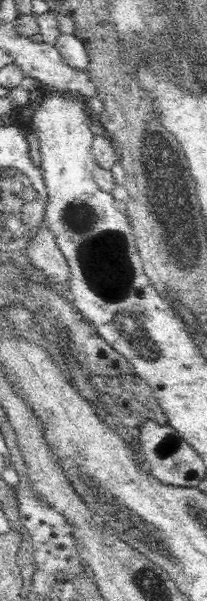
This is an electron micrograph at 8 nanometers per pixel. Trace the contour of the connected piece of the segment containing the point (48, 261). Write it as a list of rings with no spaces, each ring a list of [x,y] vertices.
[[[46,222],[37,229],[26,248],[25,254],[31,259],[31,263],[39,267],[51,281],[63,287],[63,291],[69,293],[70,268],[59,245],[55,242],[55,234],[49,230]]]

